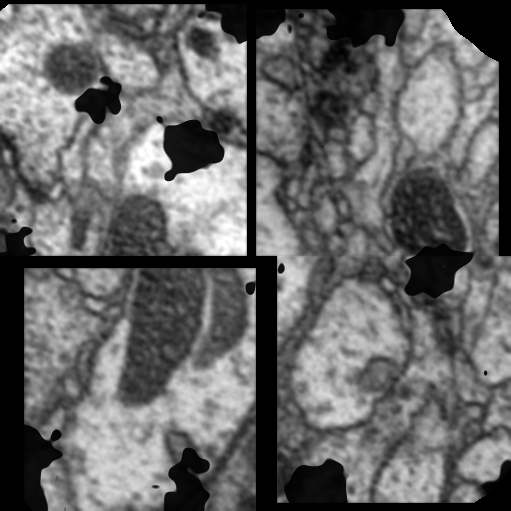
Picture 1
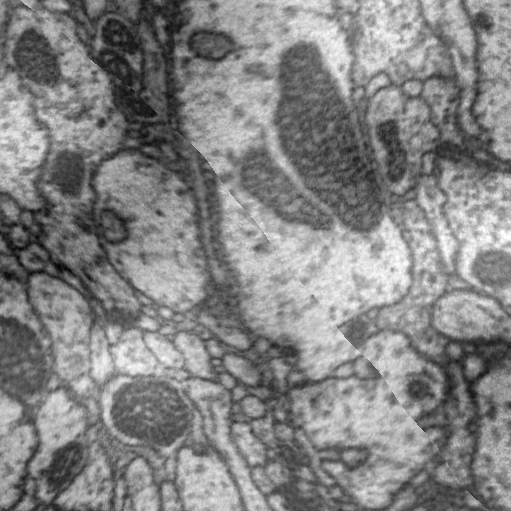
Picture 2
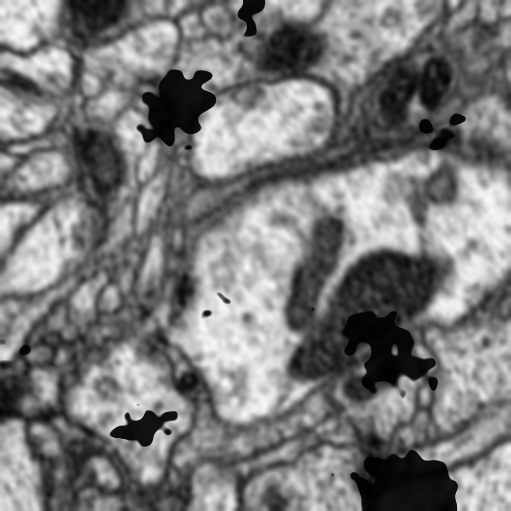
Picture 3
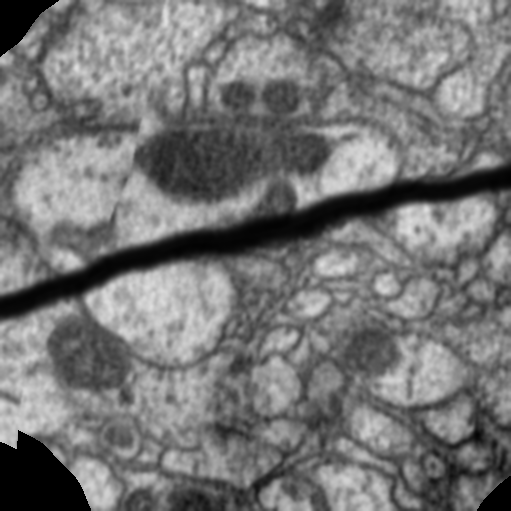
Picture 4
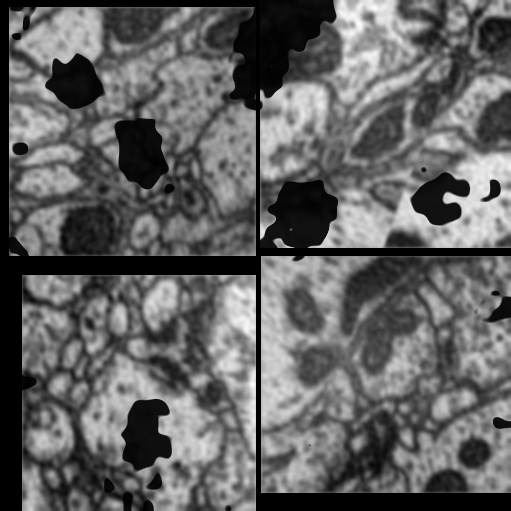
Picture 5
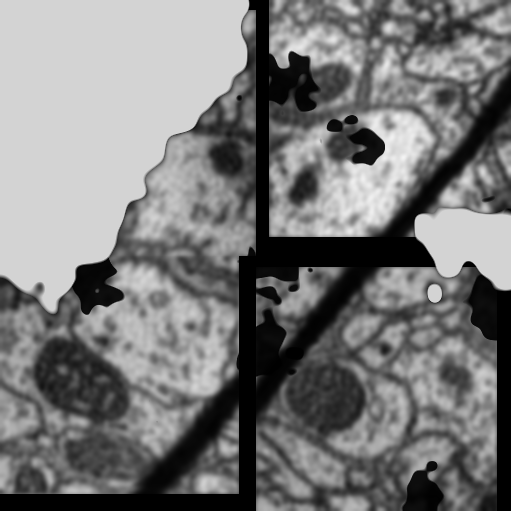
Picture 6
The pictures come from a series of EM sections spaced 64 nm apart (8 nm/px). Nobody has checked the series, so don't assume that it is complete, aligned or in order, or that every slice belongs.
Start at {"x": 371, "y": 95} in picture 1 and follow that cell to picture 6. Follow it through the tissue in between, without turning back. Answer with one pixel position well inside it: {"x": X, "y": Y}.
{"x": 420, "y": 337}

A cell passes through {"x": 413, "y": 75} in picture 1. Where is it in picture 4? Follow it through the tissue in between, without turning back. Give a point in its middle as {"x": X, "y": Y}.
{"x": 419, "y": 370}

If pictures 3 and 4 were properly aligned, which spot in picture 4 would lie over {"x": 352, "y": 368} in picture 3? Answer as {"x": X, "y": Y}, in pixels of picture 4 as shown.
{"x": 273, "y": 118}

